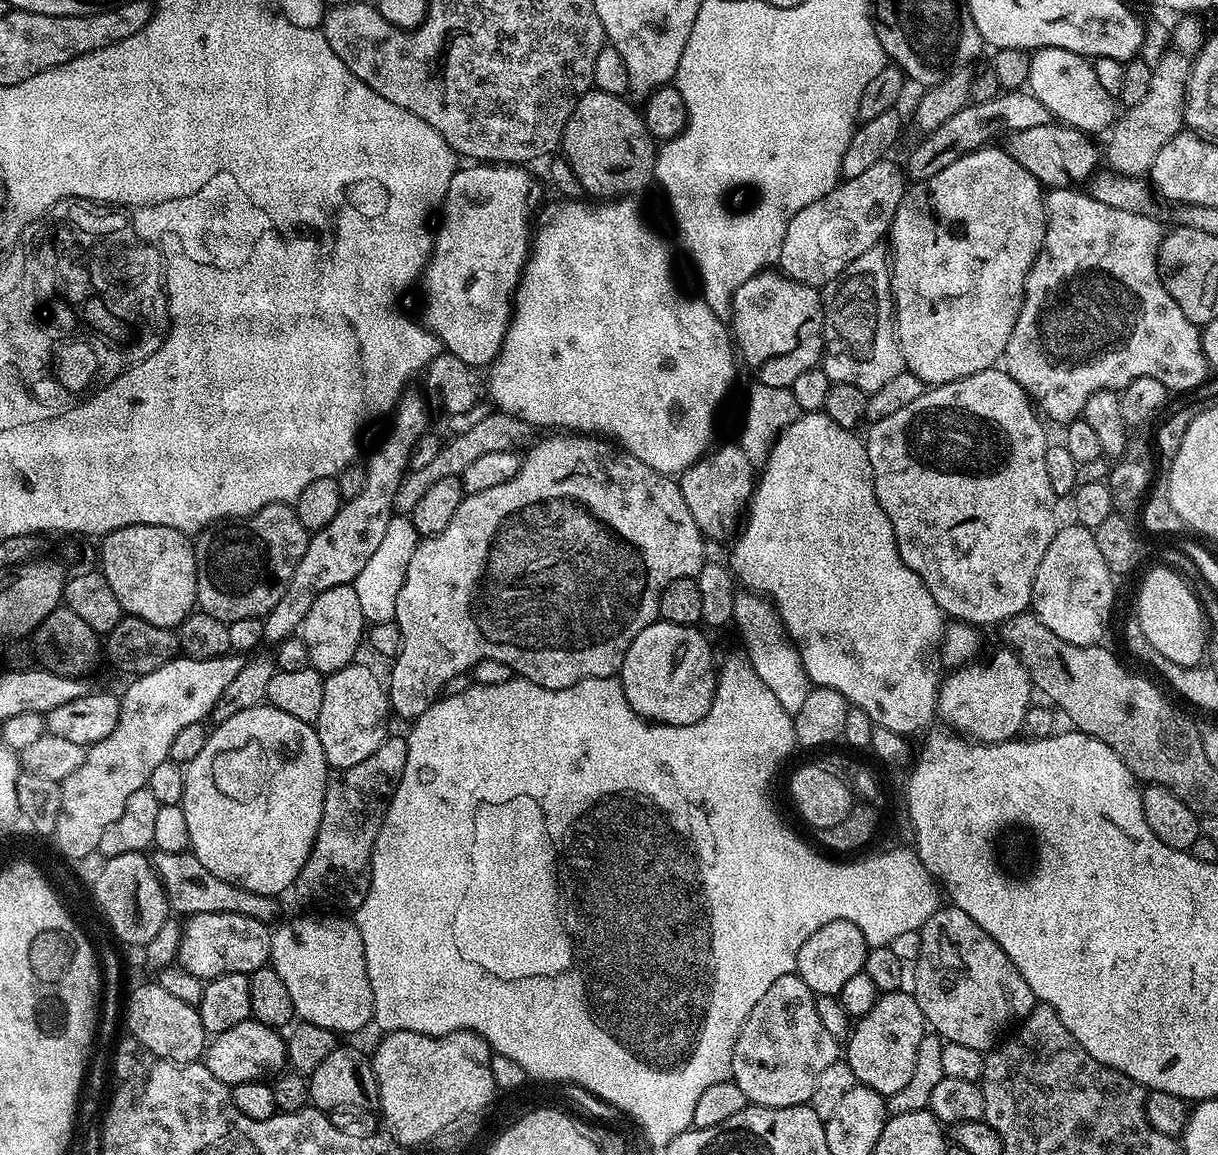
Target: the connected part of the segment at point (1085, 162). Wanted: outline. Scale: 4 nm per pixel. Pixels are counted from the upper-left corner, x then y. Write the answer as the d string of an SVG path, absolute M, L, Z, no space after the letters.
M1059 122L1032 126L1027 130L1009 133L1006 150L1016 162L1030 174L1034 174L1037 181L1045 189L1071 188L1073 184L1087 181L1099 167L1102 152L1096 148L1087 133L1078 131Z

